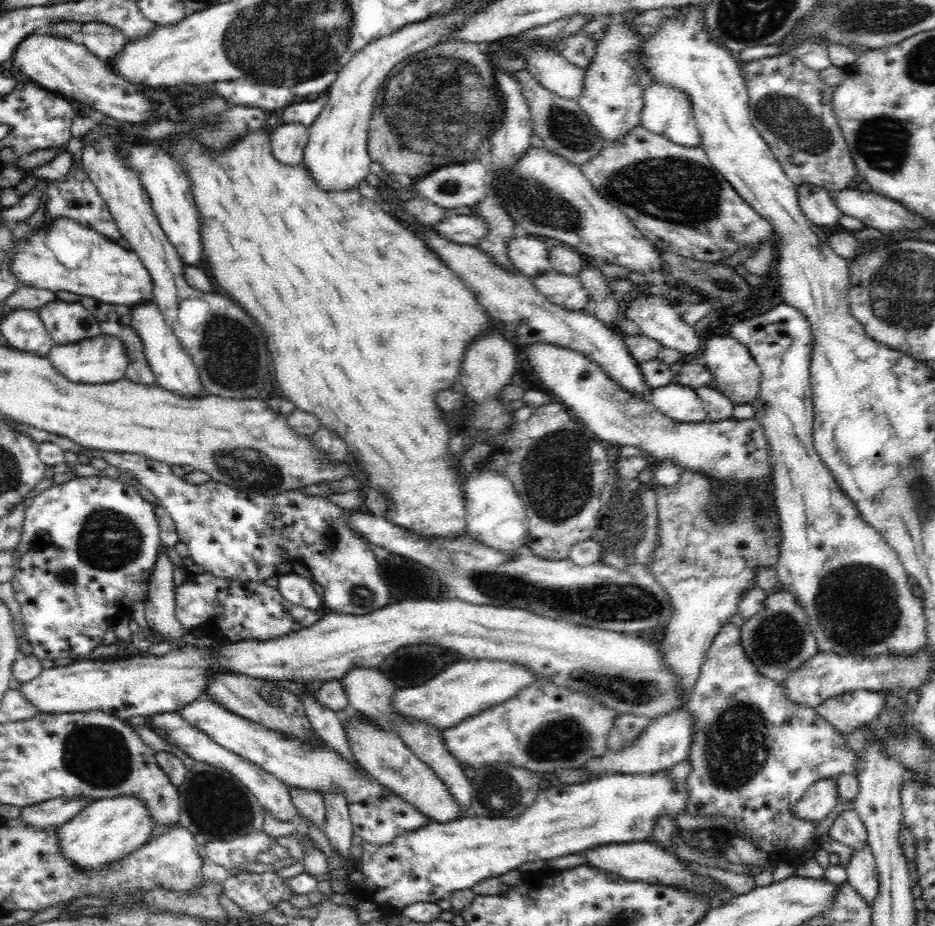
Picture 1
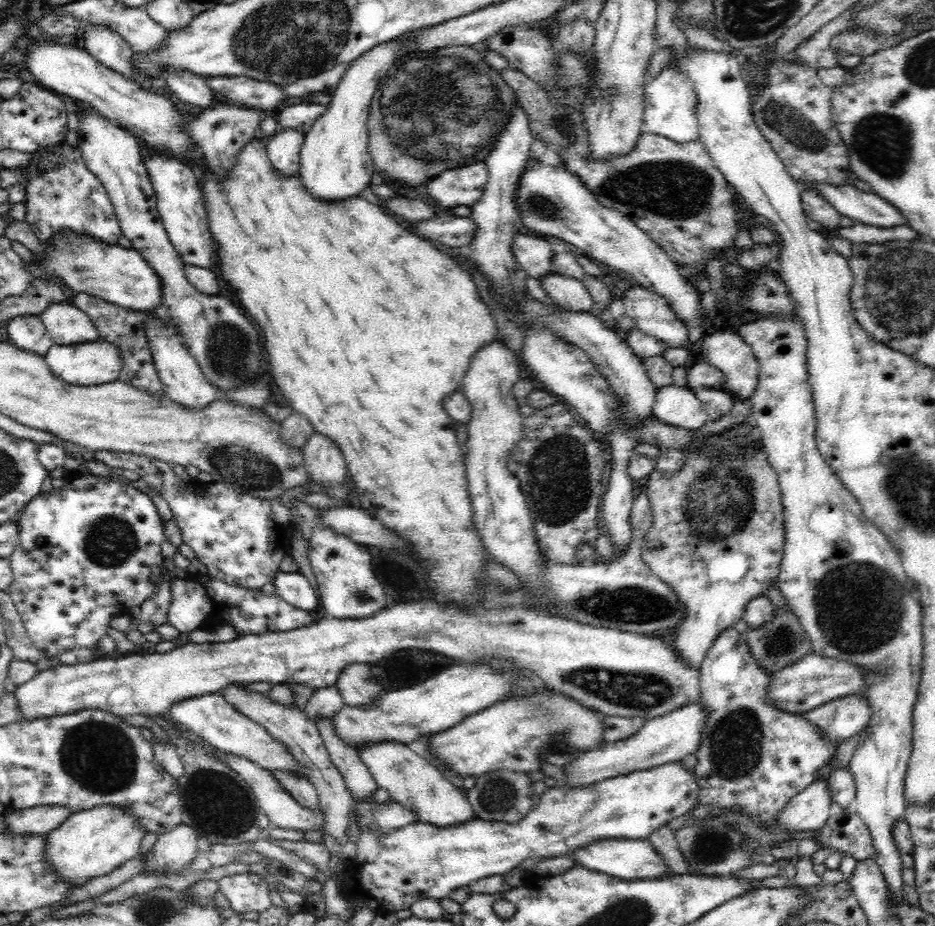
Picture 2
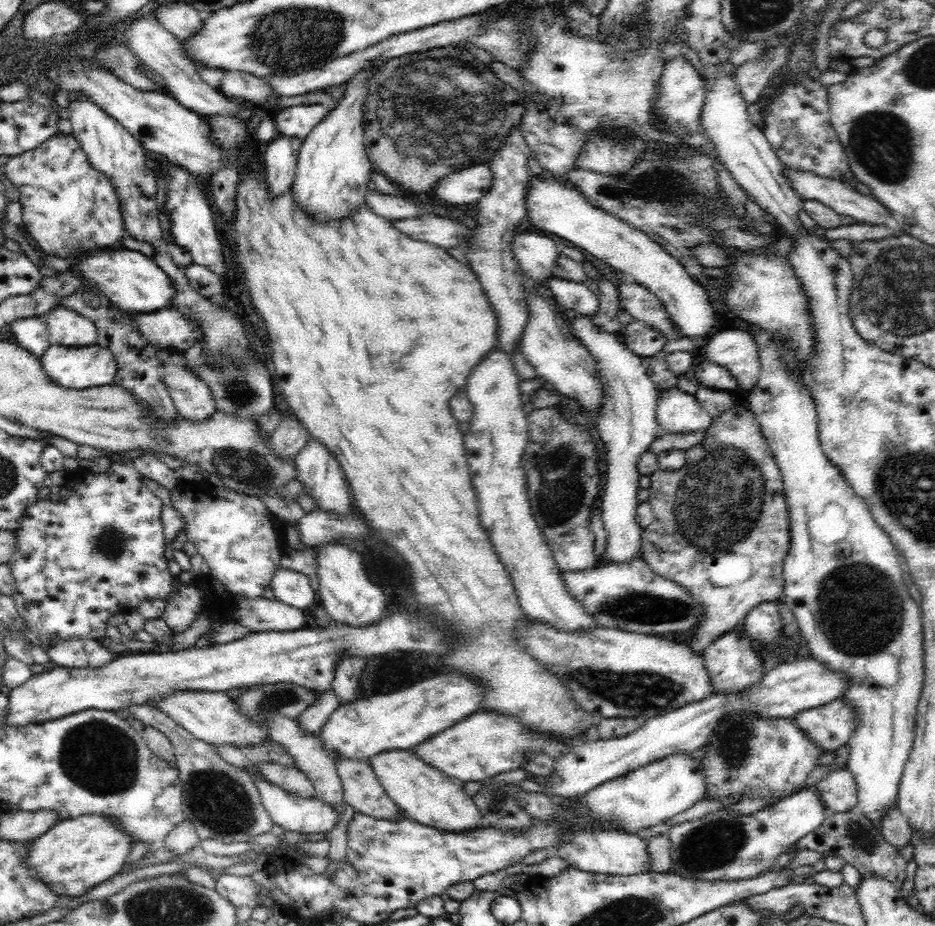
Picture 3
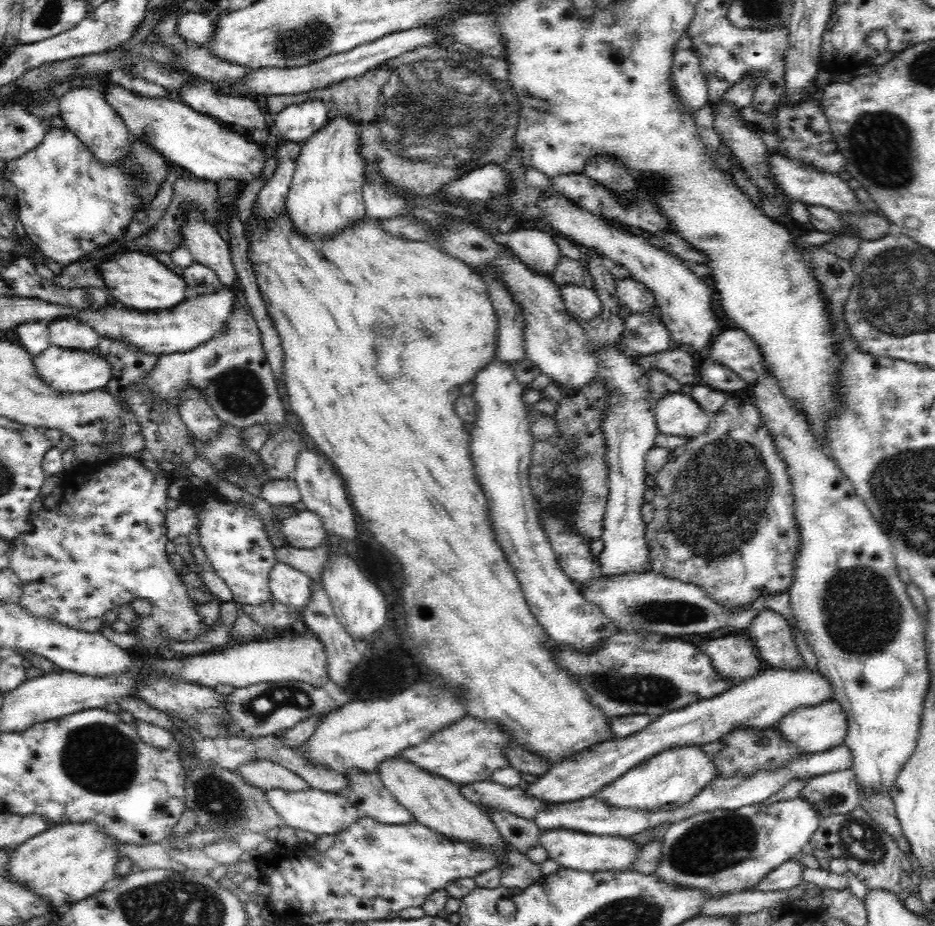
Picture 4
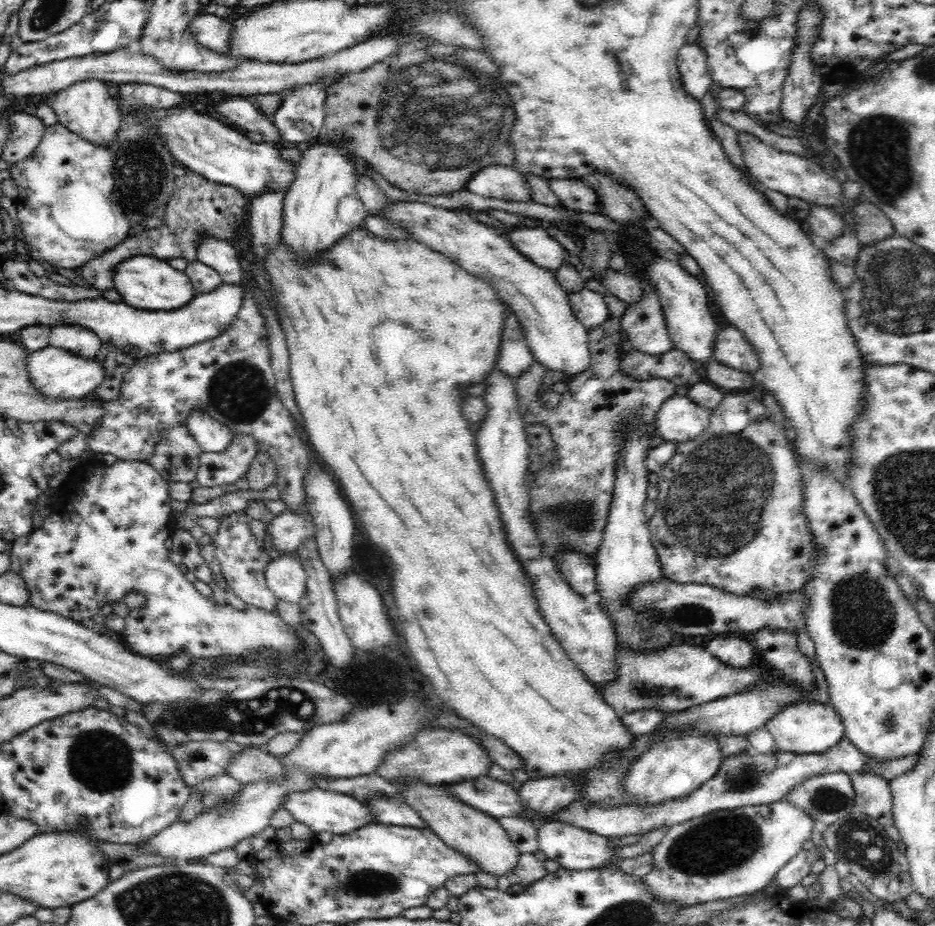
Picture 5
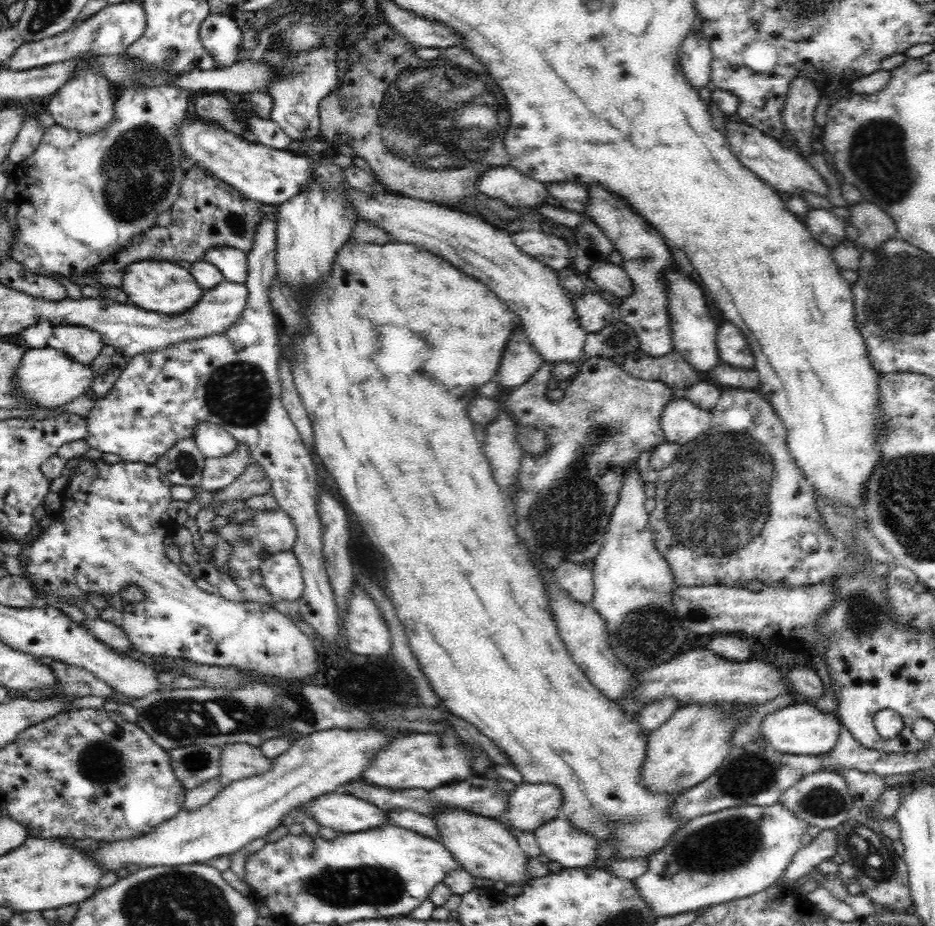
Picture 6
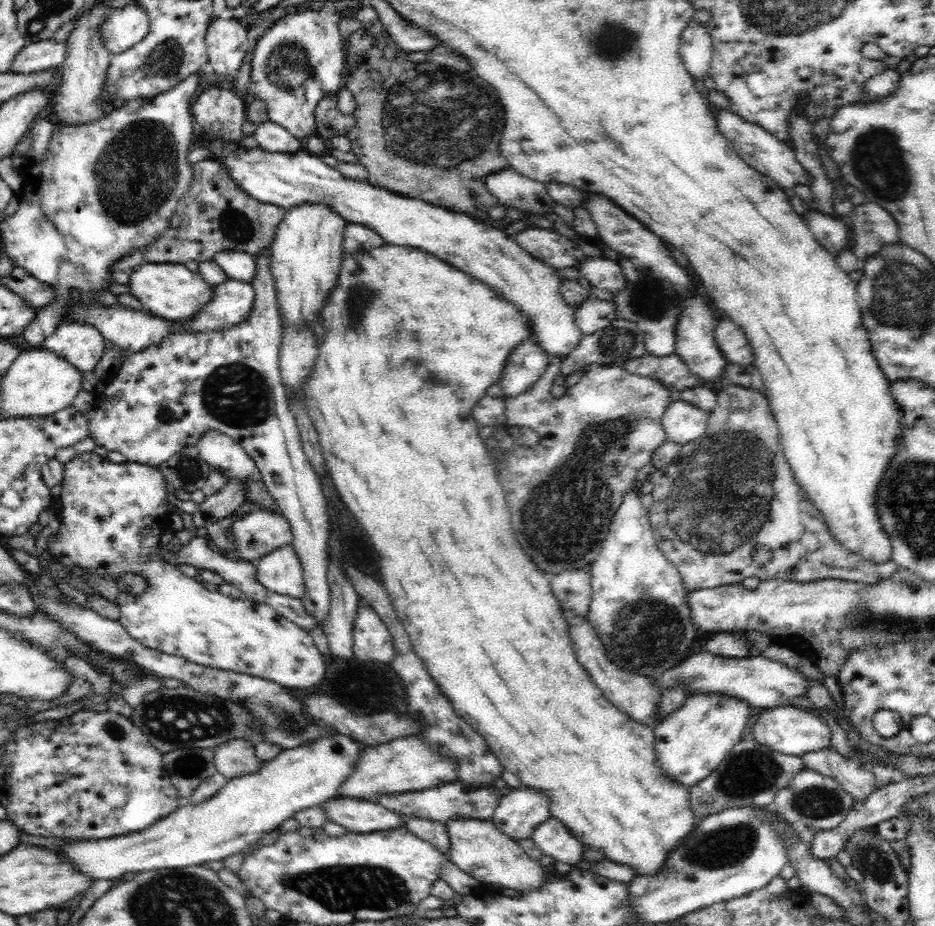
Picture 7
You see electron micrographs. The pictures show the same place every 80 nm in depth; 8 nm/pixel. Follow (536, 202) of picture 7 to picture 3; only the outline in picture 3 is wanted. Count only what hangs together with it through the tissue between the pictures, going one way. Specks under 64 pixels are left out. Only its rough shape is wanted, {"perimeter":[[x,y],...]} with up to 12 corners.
{"perimeter":[[488,164],[458,170],[433,193],[448,204],[474,204],[490,188]]}

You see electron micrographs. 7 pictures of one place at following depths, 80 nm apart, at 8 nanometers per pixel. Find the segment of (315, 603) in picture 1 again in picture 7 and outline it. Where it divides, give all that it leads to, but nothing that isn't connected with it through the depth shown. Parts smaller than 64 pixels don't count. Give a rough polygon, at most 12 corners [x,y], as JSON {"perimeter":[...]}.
{"perimeter":[[291,543],[256,562],[268,592],[300,598],[303,567]]}

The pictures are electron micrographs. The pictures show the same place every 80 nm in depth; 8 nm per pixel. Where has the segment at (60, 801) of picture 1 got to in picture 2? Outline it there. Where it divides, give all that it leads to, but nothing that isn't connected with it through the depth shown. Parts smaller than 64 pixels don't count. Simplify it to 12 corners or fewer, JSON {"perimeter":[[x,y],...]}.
{"perimeter":[[42,805],[14,811],[4,823],[20,835],[48,835],[71,808]]}

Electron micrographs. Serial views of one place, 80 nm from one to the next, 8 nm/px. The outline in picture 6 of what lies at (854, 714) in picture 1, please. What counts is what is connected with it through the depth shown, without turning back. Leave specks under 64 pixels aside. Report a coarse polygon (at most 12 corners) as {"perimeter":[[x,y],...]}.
{"perimeter":[[794,702],[760,726],[777,752],[828,753],[842,725],[834,711]]}

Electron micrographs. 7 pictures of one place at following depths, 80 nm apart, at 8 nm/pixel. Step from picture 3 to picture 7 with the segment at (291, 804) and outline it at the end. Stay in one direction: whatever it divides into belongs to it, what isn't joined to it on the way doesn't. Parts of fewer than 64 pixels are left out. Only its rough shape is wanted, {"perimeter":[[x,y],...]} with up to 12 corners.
{"perimeter":[[374,801],[320,804],[347,833],[400,829],[403,818]]}

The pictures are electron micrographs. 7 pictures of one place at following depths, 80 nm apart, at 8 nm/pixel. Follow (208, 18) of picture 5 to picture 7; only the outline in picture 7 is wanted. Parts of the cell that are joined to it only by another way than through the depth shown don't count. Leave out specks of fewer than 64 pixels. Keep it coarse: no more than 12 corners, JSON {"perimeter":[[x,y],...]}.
{"perimeter":[[211,18],[210,69],[232,79],[248,50],[236,18]]}

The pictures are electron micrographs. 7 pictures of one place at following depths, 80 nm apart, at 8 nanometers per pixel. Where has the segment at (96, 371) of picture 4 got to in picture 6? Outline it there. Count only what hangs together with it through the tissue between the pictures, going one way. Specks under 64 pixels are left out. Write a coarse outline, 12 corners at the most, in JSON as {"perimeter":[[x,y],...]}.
{"perimeter":[[48,347],[26,351],[15,388],[42,409],[91,394],[95,374]]}

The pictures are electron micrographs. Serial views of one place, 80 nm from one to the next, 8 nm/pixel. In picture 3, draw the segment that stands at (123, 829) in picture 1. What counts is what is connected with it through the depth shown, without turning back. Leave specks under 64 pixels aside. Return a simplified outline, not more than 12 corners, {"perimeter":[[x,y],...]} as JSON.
{"perimeter":[[107,817],[61,820],[25,864],[58,898],[121,872],[133,839]]}

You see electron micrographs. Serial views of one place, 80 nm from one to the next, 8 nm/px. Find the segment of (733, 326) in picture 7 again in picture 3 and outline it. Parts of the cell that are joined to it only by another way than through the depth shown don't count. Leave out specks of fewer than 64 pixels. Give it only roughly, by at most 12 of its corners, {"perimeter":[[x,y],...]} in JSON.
{"perimeter":[[747,330],[710,336],[698,356],[728,369],[748,395],[759,348]]}

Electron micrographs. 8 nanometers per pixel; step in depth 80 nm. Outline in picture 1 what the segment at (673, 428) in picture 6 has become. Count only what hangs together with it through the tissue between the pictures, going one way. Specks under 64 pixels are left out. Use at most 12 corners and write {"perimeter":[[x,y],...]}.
{"perimeter":[[671,382],[651,389],[653,406],[672,421],[708,420],[693,388]]}

